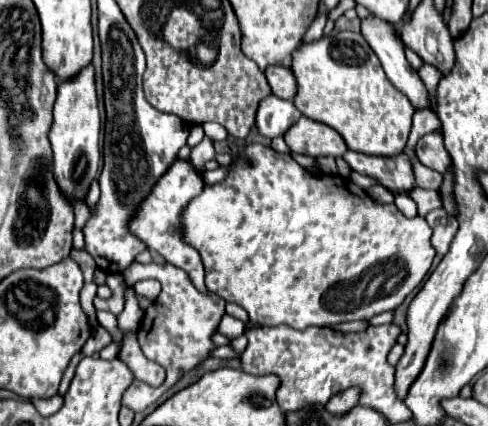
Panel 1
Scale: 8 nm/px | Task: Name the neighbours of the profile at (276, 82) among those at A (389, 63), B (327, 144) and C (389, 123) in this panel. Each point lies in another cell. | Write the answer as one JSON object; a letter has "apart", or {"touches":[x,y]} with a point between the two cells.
{"A":"apart","B":"apart","C":{"touches":[295,82]}}

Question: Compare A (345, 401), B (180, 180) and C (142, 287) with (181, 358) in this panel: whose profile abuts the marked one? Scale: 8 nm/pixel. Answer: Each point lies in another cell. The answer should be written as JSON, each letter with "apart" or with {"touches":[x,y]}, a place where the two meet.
{"A":"apart","B":{"touches":[187,276]},"C":{"touches":[154,279]}}

